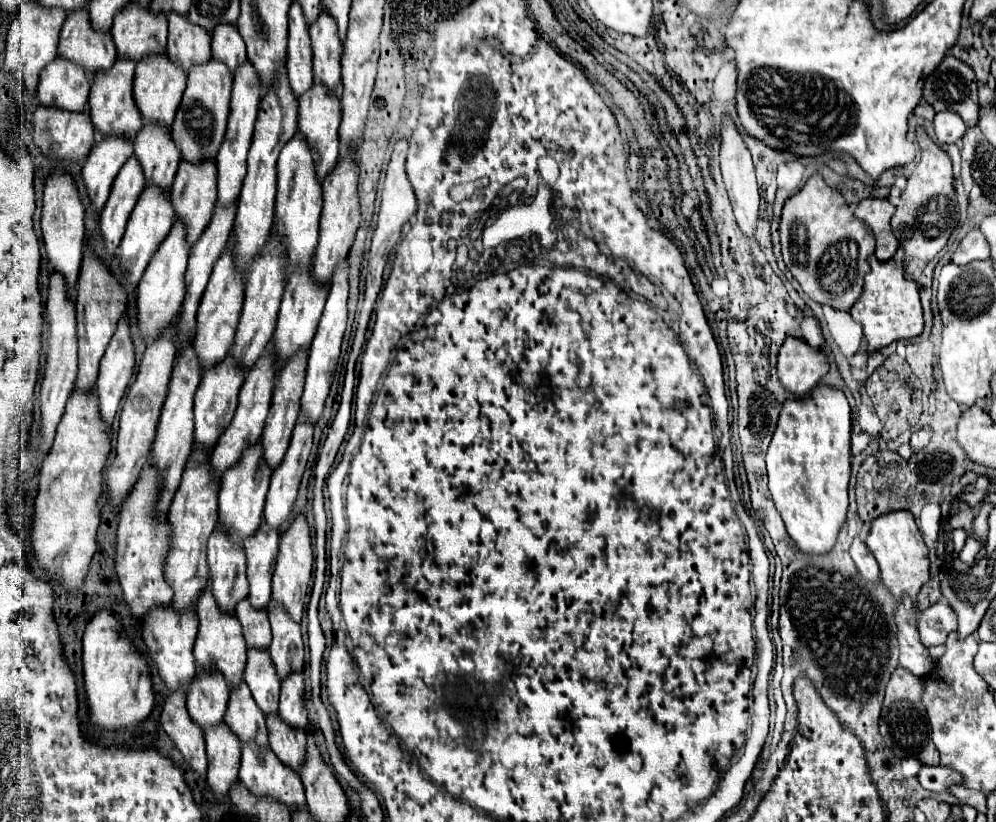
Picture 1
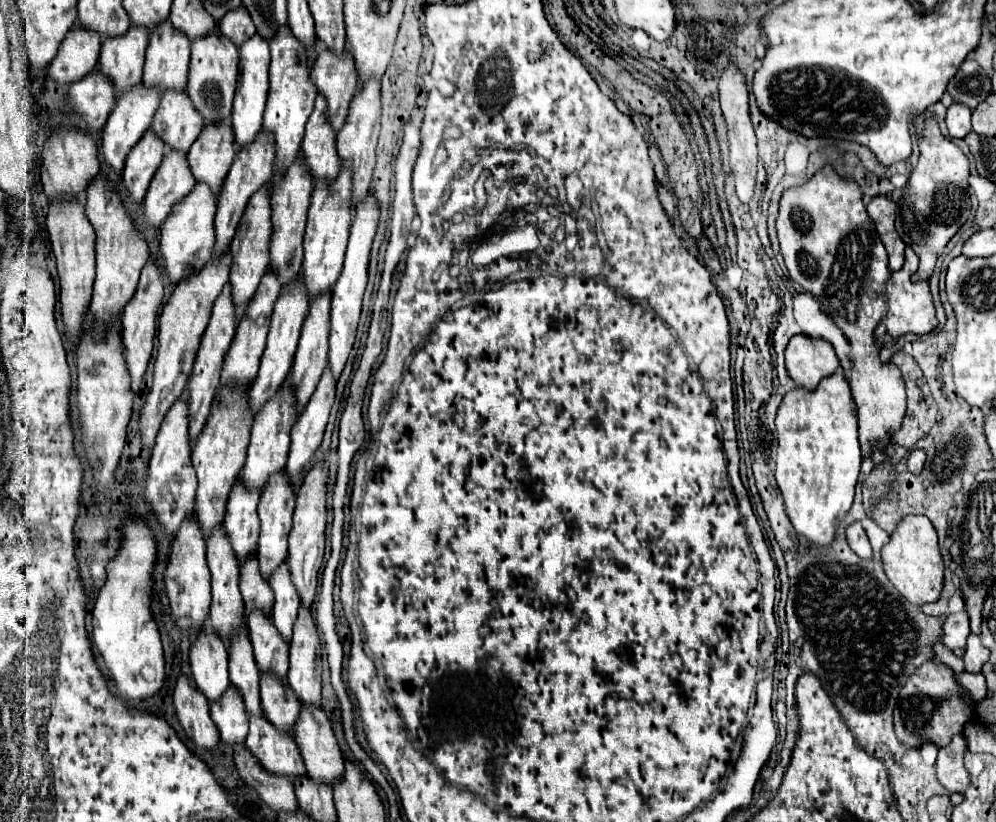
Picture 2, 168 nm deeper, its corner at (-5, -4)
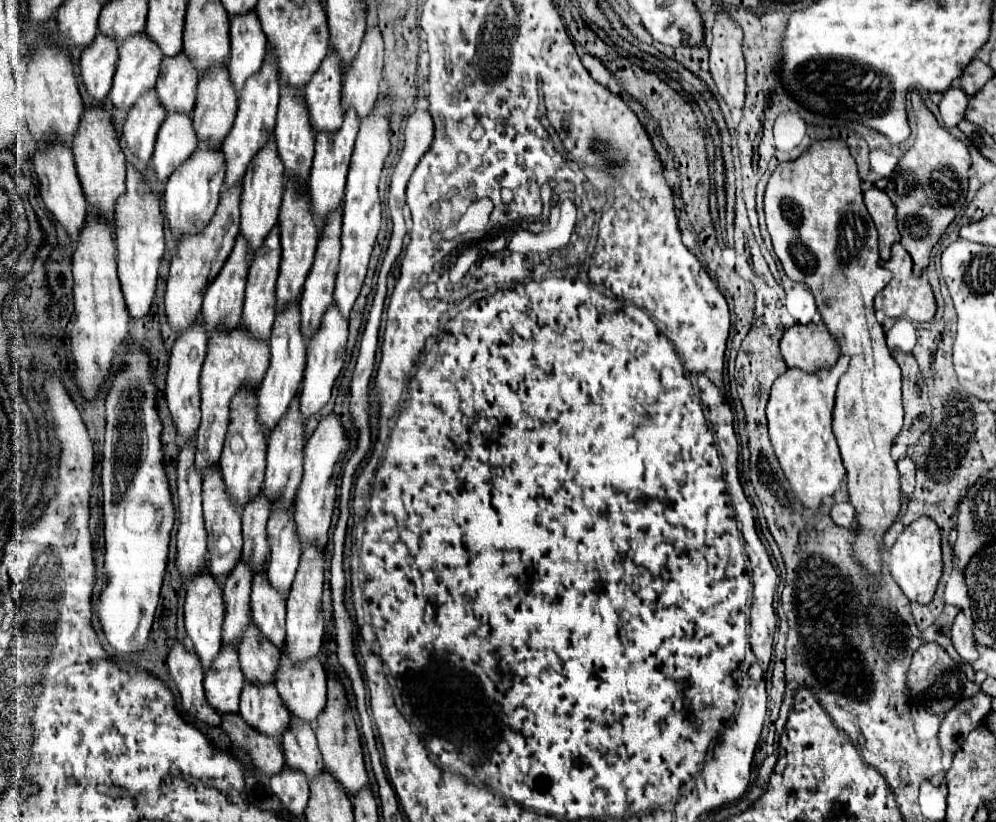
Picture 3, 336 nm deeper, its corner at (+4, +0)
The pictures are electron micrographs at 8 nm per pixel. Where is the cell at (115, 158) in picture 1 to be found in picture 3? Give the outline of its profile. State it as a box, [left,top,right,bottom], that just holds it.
[109,34,163,110]

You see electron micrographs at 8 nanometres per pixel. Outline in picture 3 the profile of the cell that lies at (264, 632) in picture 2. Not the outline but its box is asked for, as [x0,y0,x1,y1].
[251,574,285,648]

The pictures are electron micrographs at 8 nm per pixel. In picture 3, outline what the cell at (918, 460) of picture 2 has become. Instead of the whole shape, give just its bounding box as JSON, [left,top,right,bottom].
[897,458,915,494]

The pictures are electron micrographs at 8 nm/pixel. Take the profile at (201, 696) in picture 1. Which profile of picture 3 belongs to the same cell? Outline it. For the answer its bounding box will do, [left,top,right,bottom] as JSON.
[185,574,223,670]

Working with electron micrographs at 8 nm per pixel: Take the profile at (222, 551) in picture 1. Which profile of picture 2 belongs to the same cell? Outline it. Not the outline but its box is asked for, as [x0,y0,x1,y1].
[224,476,260,562]

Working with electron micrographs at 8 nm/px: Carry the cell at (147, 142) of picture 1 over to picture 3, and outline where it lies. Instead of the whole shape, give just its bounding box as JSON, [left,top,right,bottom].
[155,52,197,114]

